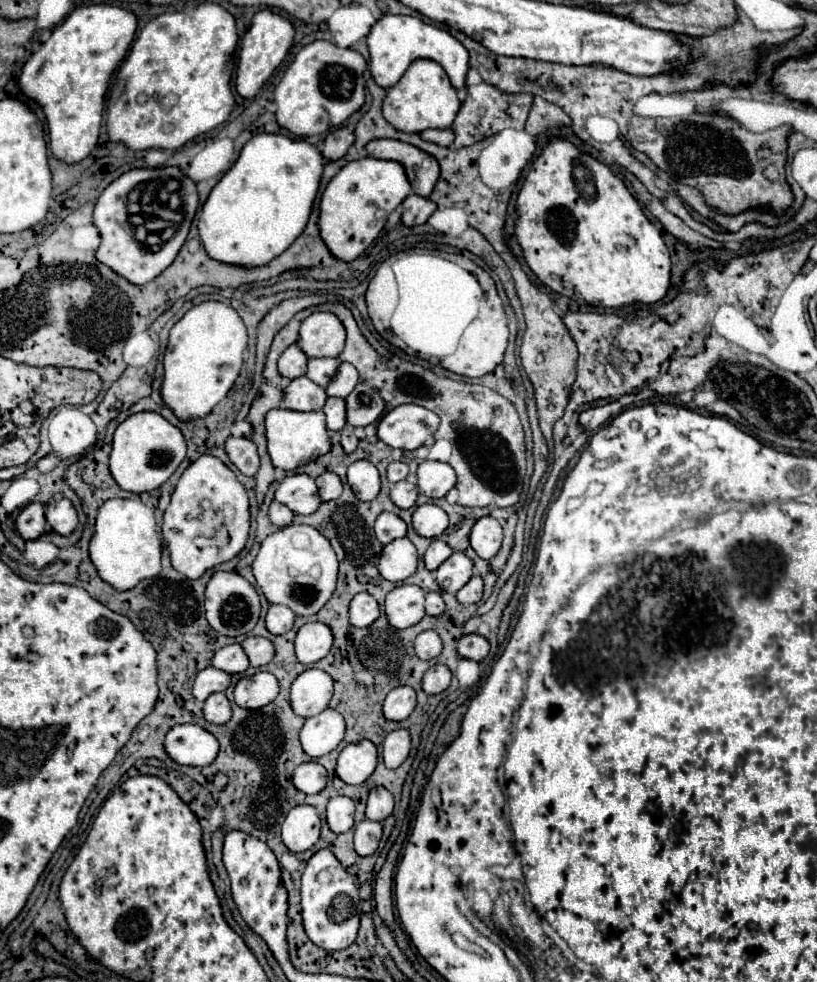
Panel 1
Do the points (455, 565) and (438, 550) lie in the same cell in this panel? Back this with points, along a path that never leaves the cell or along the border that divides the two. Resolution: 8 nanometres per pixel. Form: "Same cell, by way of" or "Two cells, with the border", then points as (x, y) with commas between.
Two cells, with the border (433, 572), (439, 568), (439, 565), (444, 564), (455, 551)

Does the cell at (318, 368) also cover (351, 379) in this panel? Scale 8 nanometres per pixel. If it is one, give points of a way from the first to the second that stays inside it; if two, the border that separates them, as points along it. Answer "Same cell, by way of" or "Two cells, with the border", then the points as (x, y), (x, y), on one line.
Two cells, with the border (326, 388), (329, 386), (331, 379), (335, 376), (335, 373), (337, 372), (337, 369), (339, 368), (339, 365), (342, 362)

